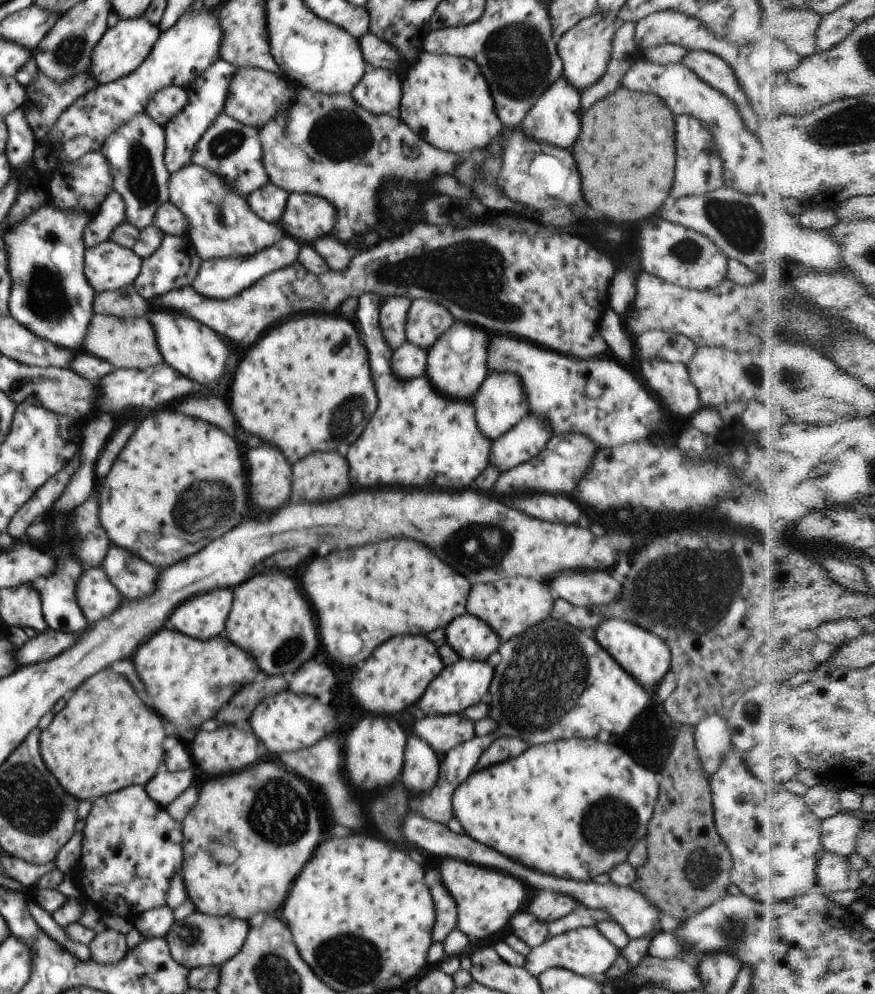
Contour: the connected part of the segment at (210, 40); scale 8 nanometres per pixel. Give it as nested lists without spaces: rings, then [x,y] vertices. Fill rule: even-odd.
[[[188,9],[172,28],[161,31],[150,54],[134,72],[114,82],[97,85],[72,103],[54,122],[43,139],[36,140],[33,165],[40,174],[54,174],[56,165],[80,160],[92,151],[100,151],[104,141],[136,115],[146,113],[149,101],[160,89],[177,86],[185,89],[192,84],[216,59],[222,40],[219,11],[196,15]]]

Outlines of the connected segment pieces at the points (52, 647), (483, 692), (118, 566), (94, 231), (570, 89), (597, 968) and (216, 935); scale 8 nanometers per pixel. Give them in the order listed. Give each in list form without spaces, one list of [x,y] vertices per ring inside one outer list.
[[[49,628],[45,633],[39,633],[36,638],[30,639],[22,647],[15,648],[15,661],[19,662],[20,668],[20,666],[52,660],[54,656],[72,648],[78,640],[80,640],[80,632],[68,634]]]
[[[460,658],[456,664],[445,666],[443,671],[428,685],[417,707],[426,715],[458,715],[472,705],[486,700],[494,669],[488,661],[469,661]]]
[[[109,546],[104,566],[101,567],[128,600],[148,598],[156,590],[154,582],[158,578],[158,570],[119,546]]]
[[[110,191],[84,229],[83,241],[86,248],[108,241],[115,228],[125,220],[125,202],[122,195],[116,191]]]
[[[560,76],[554,81],[540,98],[533,104],[533,107],[527,112],[527,115],[522,119],[520,128],[527,134],[540,142],[549,142],[550,144],[572,150],[578,134],[580,134],[581,122],[581,94],[579,90],[572,86],[566,77]]]
[[[594,925],[593,927],[580,927],[570,930],[570,932],[562,932],[558,936],[546,939],[546,942],[540,946],[531,948],[530,954],[525,957],[524,968],[535,977],[549,968],[560,967],[580,976],[599,978],[604,976],[618,955],[620,955],[620,951]]]
[[[198,910],[182,920],[175,920],[165,939],[170,947],[172,958],[178,965],[187,969],[196,967],[220,967],[240,952],[249,931],[248,921],[234,917],[217,917]]]

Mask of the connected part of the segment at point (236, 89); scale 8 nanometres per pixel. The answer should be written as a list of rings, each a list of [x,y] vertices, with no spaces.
[[[238,67],[229,86],[223,112],[242,124],[260,130],[282,112],[286,115],[286,111],[293,106],[297,90],[292,84],[296,82],[292,82],[280,73],[258,67]]]

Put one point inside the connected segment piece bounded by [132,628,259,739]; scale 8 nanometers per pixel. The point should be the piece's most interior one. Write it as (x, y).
(189, 680)

